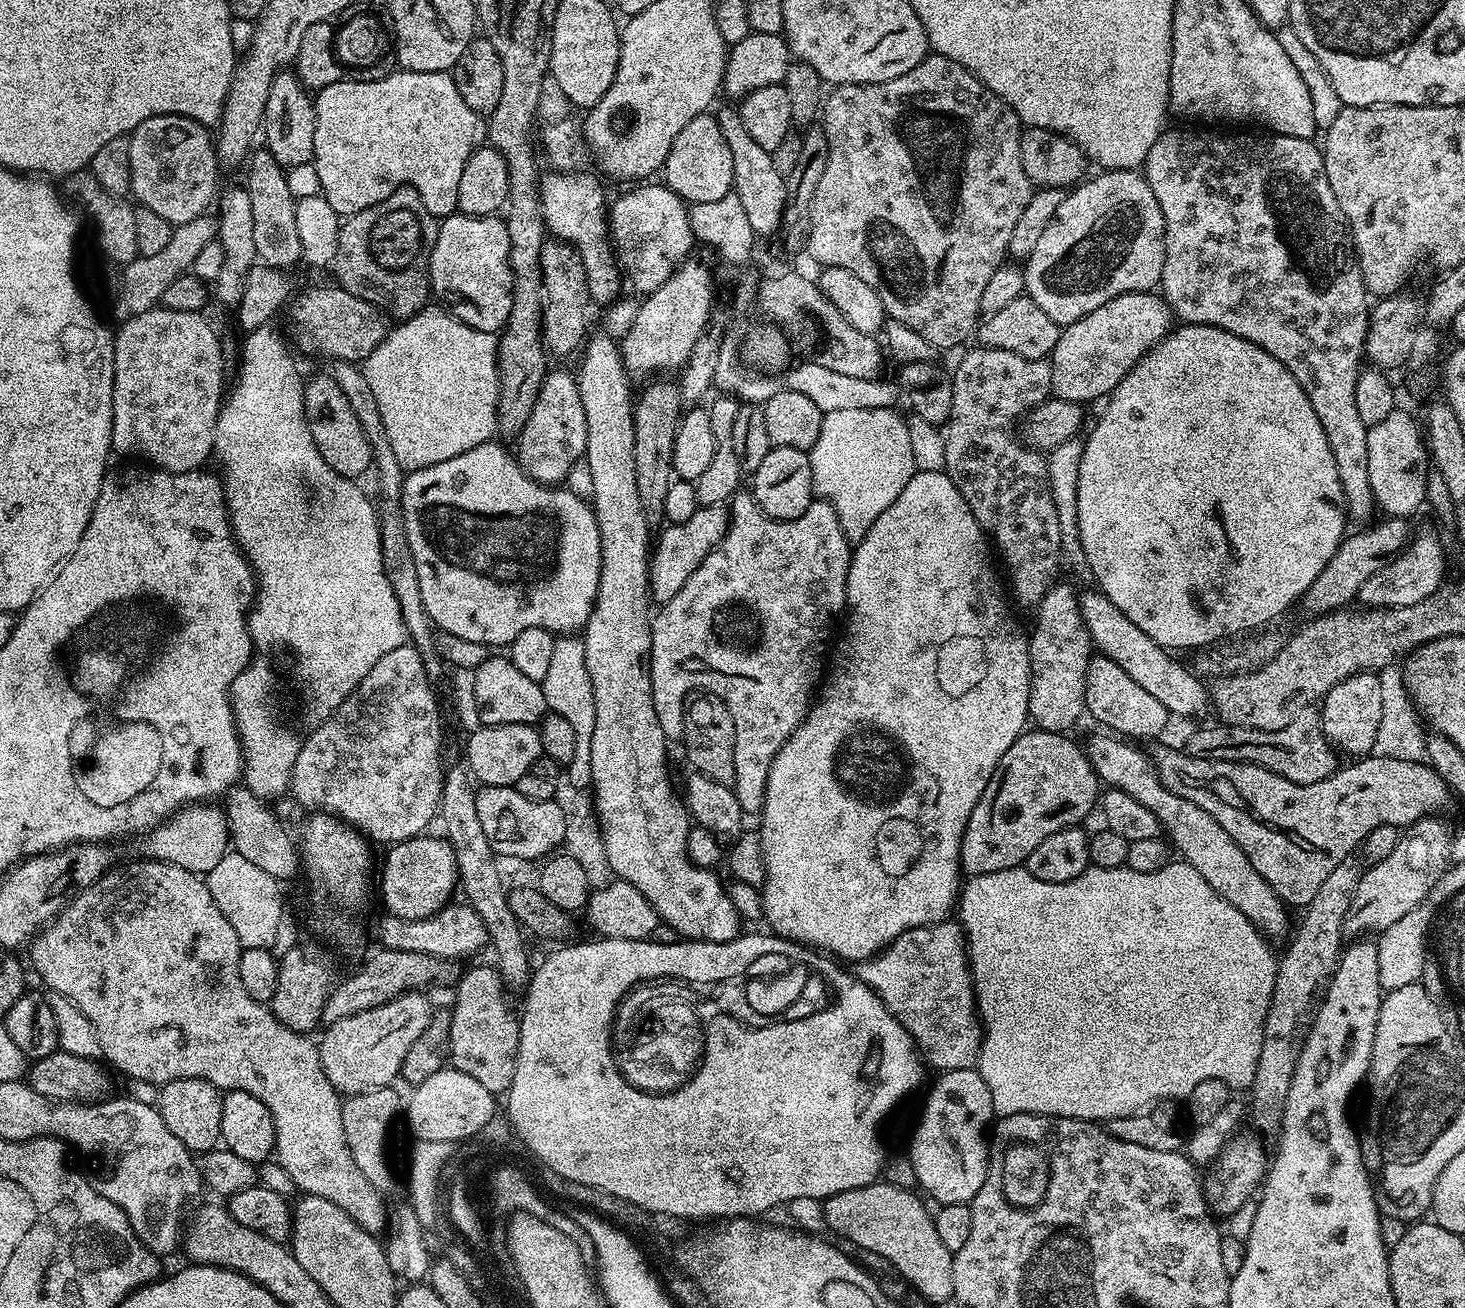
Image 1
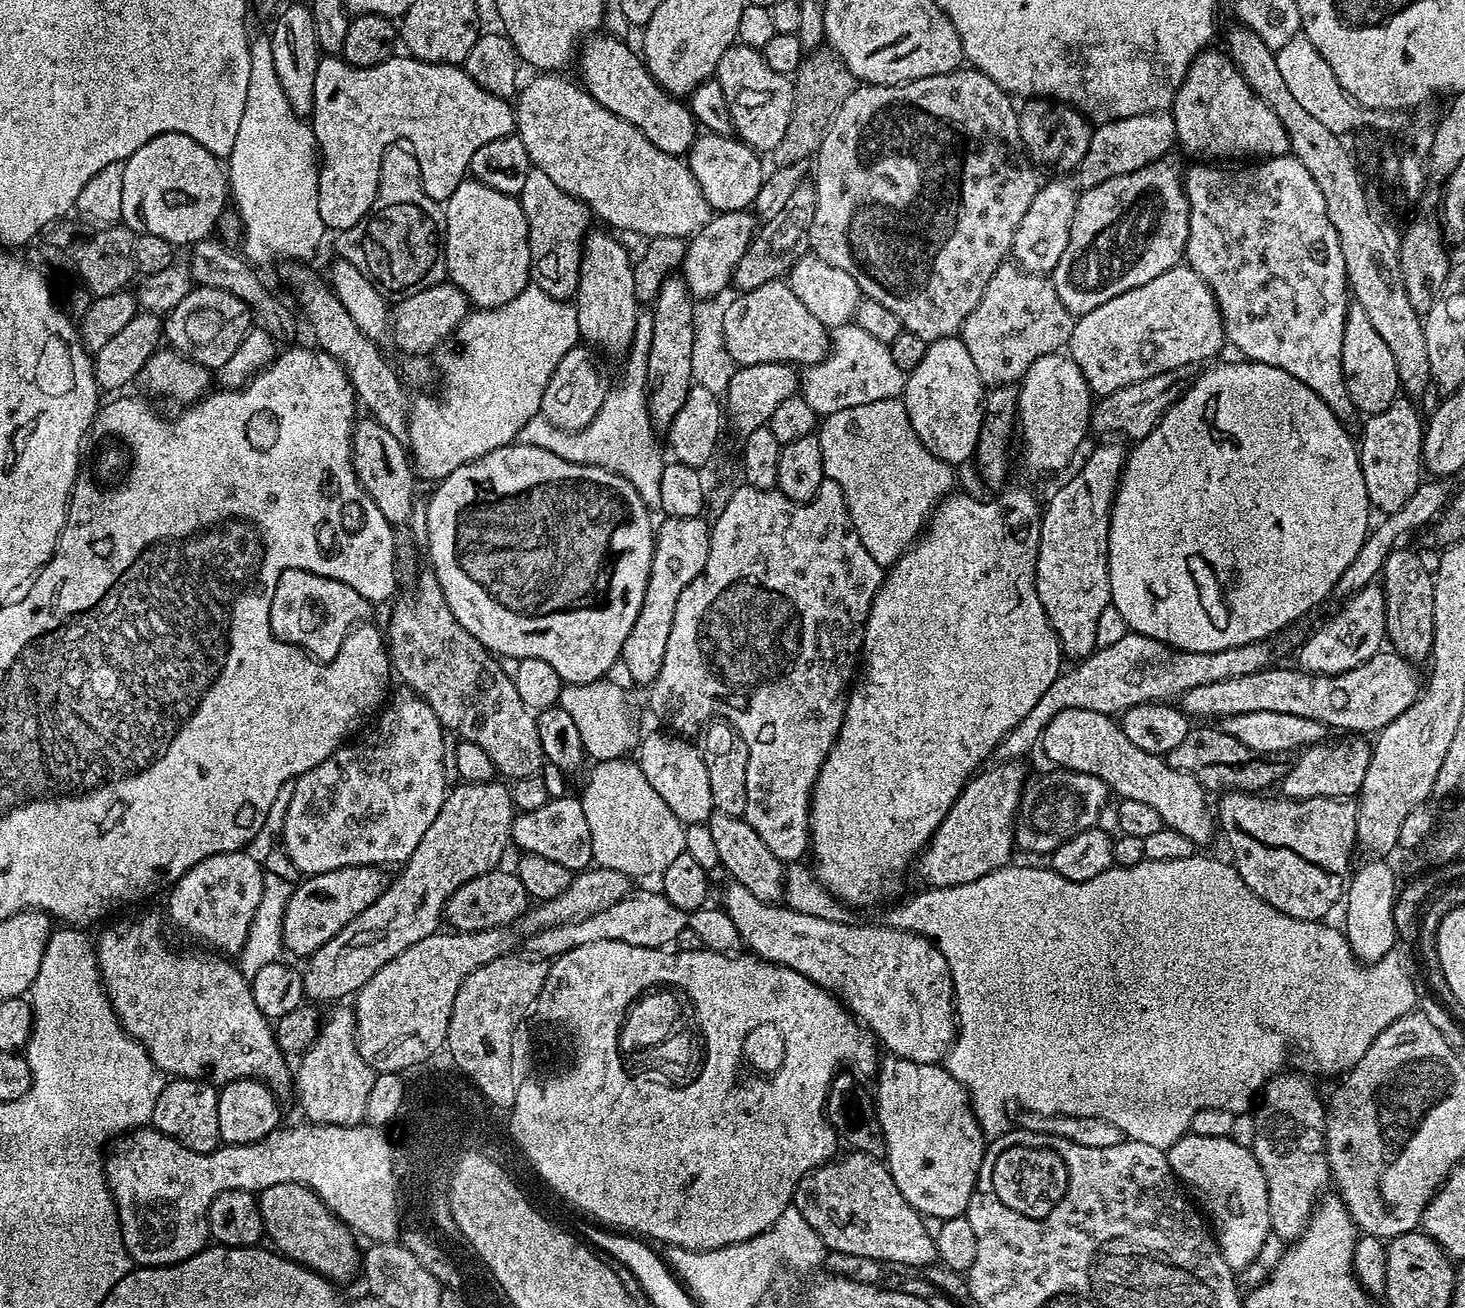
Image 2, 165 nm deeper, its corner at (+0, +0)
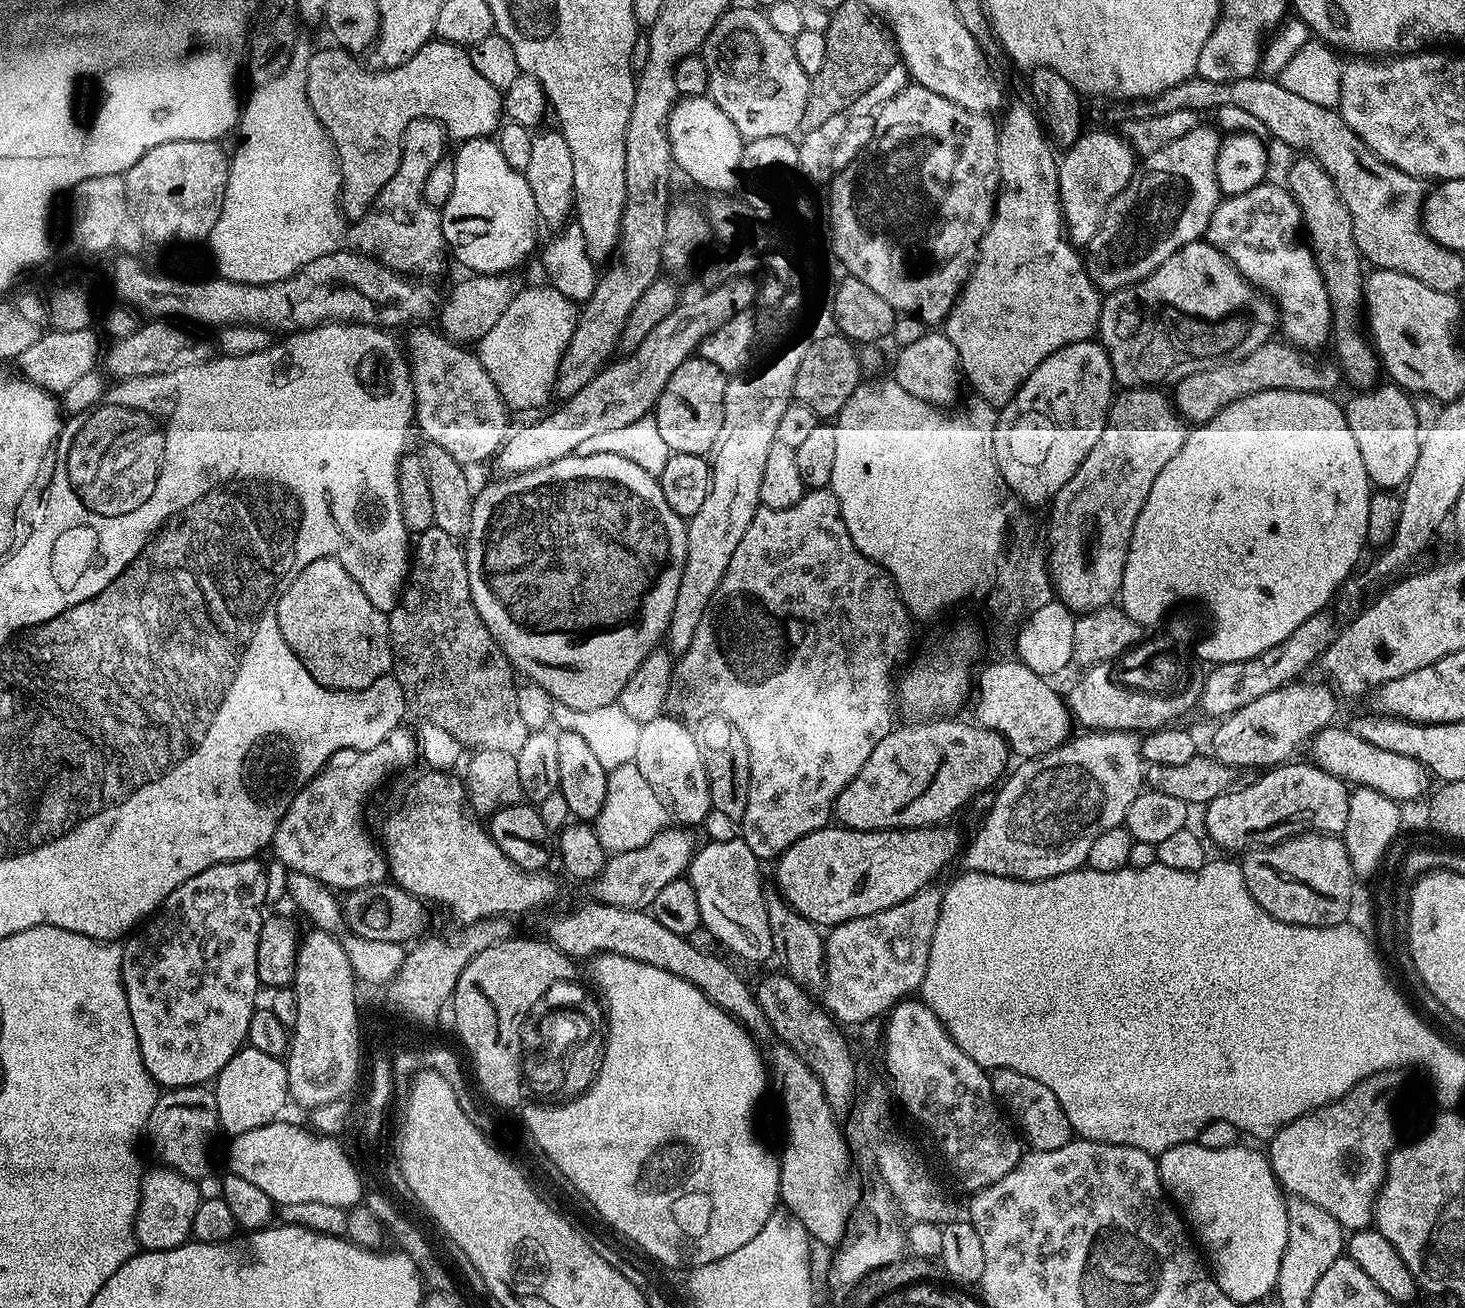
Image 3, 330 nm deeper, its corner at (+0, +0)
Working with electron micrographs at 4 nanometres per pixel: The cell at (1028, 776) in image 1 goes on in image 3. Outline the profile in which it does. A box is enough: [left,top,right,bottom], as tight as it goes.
[774,826,962,930]

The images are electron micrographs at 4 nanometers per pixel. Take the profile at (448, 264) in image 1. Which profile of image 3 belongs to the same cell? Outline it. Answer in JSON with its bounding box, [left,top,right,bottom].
[440,136,538,276]

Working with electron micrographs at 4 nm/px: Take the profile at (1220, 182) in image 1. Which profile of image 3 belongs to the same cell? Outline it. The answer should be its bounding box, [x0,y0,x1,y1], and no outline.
[1206,183,1333,350]

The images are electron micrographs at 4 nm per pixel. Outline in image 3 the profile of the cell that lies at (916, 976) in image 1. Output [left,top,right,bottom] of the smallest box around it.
[690,843,772,960]

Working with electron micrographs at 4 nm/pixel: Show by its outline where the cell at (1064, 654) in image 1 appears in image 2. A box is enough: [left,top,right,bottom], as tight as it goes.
[1036,442,1126,658]

